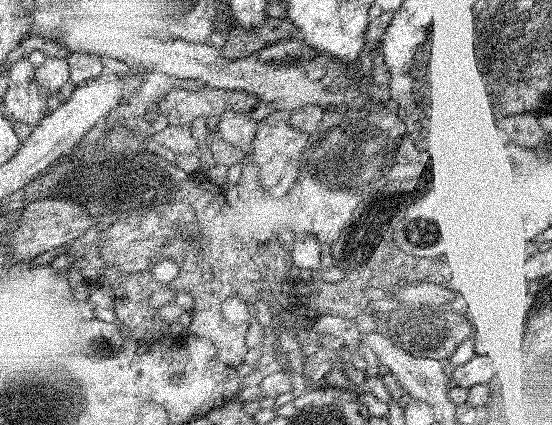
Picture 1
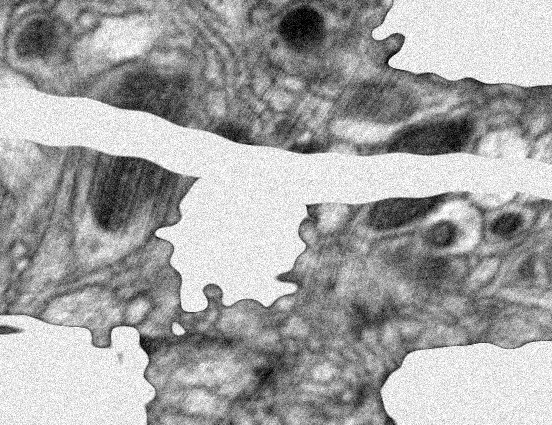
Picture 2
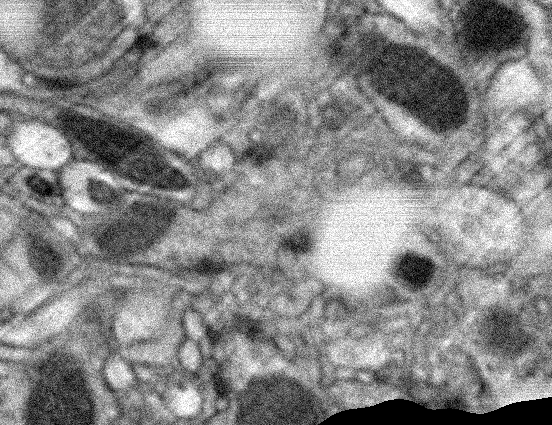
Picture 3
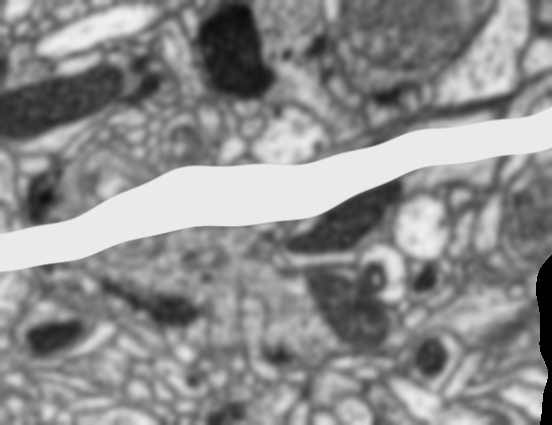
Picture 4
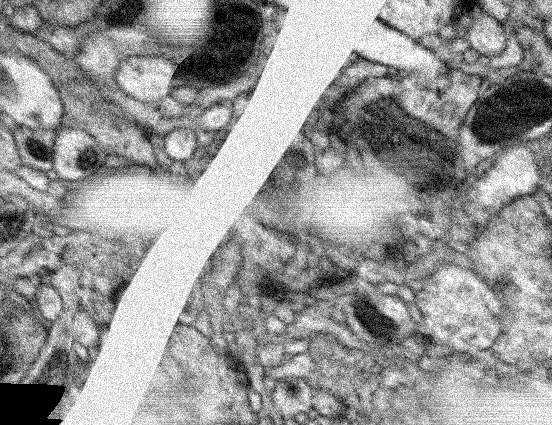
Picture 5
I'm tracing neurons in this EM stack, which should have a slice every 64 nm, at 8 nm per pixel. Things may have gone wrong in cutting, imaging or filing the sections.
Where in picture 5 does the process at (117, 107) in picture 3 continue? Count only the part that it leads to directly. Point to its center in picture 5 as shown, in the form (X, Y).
(147, 80)

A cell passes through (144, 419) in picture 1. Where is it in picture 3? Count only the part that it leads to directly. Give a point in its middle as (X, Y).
(365, 354)

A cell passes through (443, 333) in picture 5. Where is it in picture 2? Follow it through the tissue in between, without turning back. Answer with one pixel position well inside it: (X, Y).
(86, 312)

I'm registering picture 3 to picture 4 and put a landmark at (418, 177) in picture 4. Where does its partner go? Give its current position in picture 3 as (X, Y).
(39, 108)

